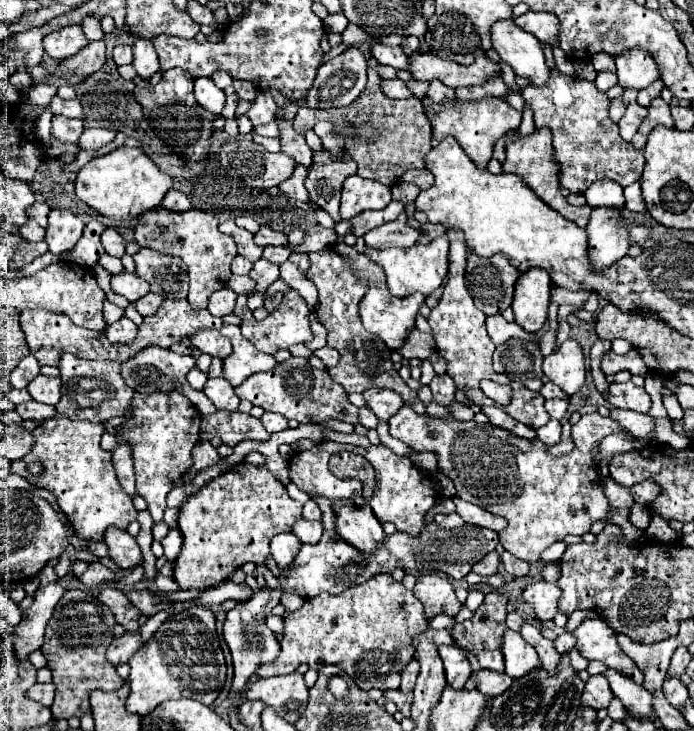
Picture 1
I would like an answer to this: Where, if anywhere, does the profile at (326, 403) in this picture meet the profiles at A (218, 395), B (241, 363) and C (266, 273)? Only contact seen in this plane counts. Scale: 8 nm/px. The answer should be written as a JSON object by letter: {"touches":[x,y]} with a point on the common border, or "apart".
{"A":{"touches":[236,393]},"B":{"touches":[256,373]},"C":"apart"}

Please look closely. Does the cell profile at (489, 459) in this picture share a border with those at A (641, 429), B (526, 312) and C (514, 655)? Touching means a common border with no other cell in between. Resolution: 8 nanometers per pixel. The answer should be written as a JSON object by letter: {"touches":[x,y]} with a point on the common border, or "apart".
{"A":{"touches":[617,423]},"B":"apart","C":"apart"}

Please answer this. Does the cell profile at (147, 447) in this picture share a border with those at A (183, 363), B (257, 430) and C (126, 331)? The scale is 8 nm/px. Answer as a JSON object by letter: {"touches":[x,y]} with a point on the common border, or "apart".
{"A":{"touches":[170,394]},"B":{"touches":[199,427]},"C":"apart"}

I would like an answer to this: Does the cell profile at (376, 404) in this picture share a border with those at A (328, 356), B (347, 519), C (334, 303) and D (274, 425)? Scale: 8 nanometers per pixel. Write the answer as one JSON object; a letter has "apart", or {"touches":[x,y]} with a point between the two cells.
{"A":"apart","B":"apart","C":{"touches":[376,388]},"D":"apart"}

